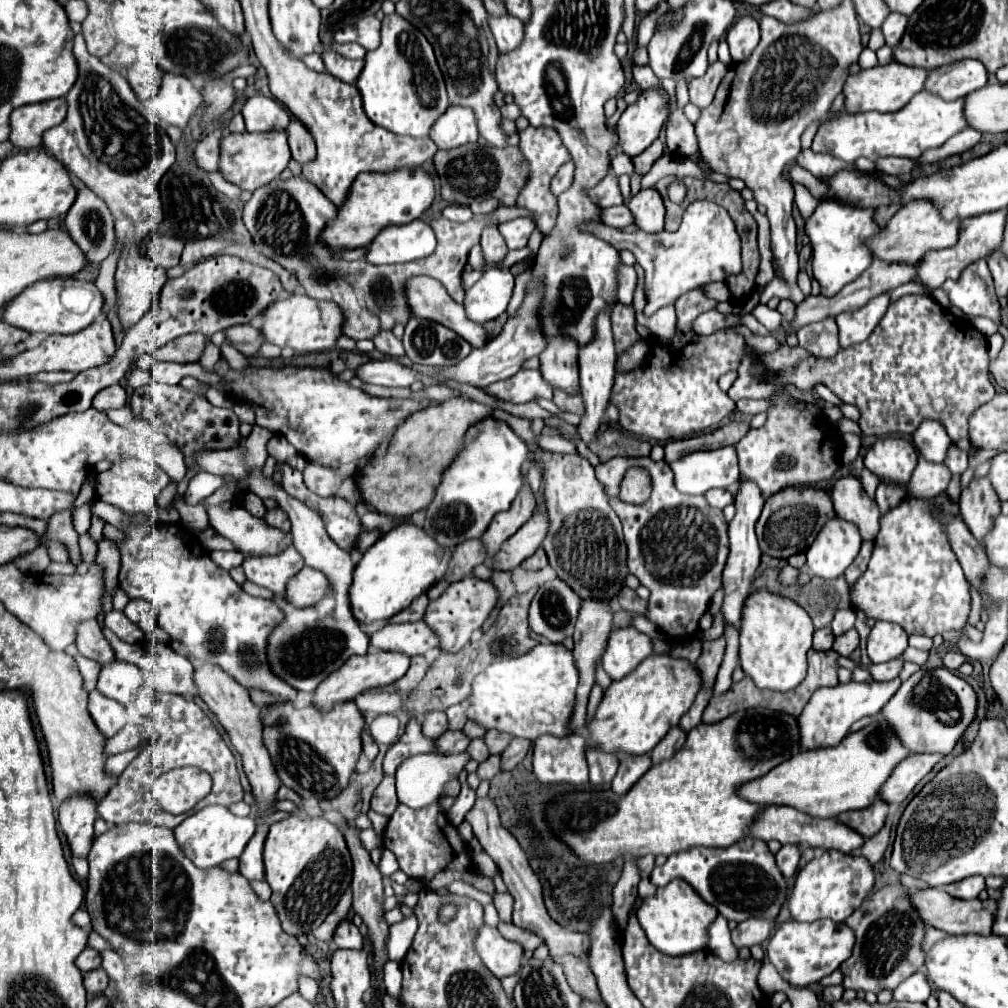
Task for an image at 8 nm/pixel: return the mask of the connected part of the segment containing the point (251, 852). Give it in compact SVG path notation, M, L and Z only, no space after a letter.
M258 828L254 832L254 838L250 838L246 850L240 856L240 870L238 872L248 880L264 880L262 852L264 852L266 834L268 834L266 828Z

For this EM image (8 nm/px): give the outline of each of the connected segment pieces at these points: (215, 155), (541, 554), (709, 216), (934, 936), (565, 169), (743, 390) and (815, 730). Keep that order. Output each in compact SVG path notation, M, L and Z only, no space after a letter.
M210 132L206 138L202 138L194 148L194 162L202 172L214 172L218 170L220 160L220 140L222 132Z
M540 548L540 550L536 550L534 556L530 556L528 560L522 562L522 568L528 568L528 570L540 570L540 568L544 568L546 564L548 564L546 552Z
M696 200L692 202L684 216L682 224L676 232L658 232L658 234L626 234L622 230L616 230L612 226L590 222L584 226L586 230L594 232L598 238L610 242L616 250L630 250L636 258L636 262L646 272L646 296L648 304L644 308L646 316L652 316L658 308L666 304L674 304L676 298L692 288L710 284L710 282L724 282L728 276L742 272L742 260L740 260L740 238L734 228L734 222L730 214L708 200Z
M926 928L926 938L924 938L924 942L922 942L922 948L924 950L930 950L930 946L934 946L934 942L938 942L938 940L942 940L942 938L946 938L948 934L946 932L940 932L940 930L936 930L936 928Z
M566 162L552 178L552 192L560 196L564 190L568 190L572 184L572 176L574 176L574 162Z
M744 356L742 366L738 368L738 378L732 384L732 388L728 390L728 396L734 402L738 402L742 398L766 398L774 390L776 390L774 384L766 386L766 384L760 384L760 382L754 382L754 378L750 376L750 360L748 360L748 356Z
M894 678L890 682L868 682L868 684L848 682L848 684L824 686L822 690L816 690L810 702L804 706L802 714L798 716L798 730L802 734L802 750L836 746L850 732L850 726L856 720L870 714L878 714L898 688L900 688L900 678Z

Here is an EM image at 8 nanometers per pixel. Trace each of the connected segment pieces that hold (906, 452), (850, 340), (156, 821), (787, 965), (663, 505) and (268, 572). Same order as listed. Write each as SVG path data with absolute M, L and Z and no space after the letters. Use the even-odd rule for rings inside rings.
M902 436L878 438L864 454L864 466L880 480L906 484L916 468L918 452Z
M880 294L872 298L864 308L836 316L840 332L840 348L850 348L858 342L864 342L878 326L886 310L888 310L888 294Z
M156 694L154 698L154 716L150 712L148 726L140 724L144 728L142 736L150 738L156 732L156 744L146 746L138 758L132 760L132 764L120 774L118 784L98 802L98 816L104 818L108 824L126 824L126 822L150 822L154 826L170 828L174 830L186 816L190 814L180 814L172 816L164 812L158 802L150 796L150 784L164 772L170 772L178 766L196 766L204 772L210 774L212 778L212 792L200 800L194 808L192 814L202 810L204 806L210 804L220 804L220 806L230 806L234 802L240 802L244 798L244 790L240 784L240 776L236 770L236 758L222 740L220 732L214 728L212 720L202 712L202 708L184 696L178 694Z
M788 920L768 940L766 956L776 966L780 976L792 986L808 986L820 982L824 976L834 972L854 948L854 932L844 922L794 922Z
M610 458L596 466L596 478L606 486L606 496L610 498L610 506L622 520L624 542L628 546L628 570L640 580L642 586L650 590L648 614L646 618L662 628L664 634L676 638L678 642L690 642L698 634L698 620L708 610L710 598L720 588L720 576L728 558L728 524L720 510L686 510L686 494L678 492L674 486L674 474L666 462L654 462L652 458ZM630 466L644 466L652 476L652 496L642 506L624 504L618 498L618 484L622 482L626 470Z
M288 546L278 556L248 556L244 558L242 568L250 582L268 588L274 594L284 594L286 582L304 568L304 562L294 546Z

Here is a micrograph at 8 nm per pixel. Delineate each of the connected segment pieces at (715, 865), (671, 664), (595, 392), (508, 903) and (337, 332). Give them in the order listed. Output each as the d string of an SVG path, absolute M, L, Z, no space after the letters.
M742 838L734 846L722 850L706 850L702 846L694 850L686 850L686 854L678 852L668 856L664 866L656 866L650 882L654 886L666 886L674 878L682 878L688 882L706 902L716 904L718 912L726 920L744 922L746 918L766 918L774 922L782 904L788 900L788 884L776 866L774 854L770 854L766 842L758 842L758 838Z
M668 654L648 656L634 672L612 682L606 690L594 720L588 724L586 746L596 746L612 754L618 750L628 754L648 754L672 726L678 726L680 718L692 706L700 686L702 674L698 674L698 668L692 662Z
M598 314L598 340L590 342L590 346L586 346L586 350L580 350L580 388L582 388L586 414L582 416L578 434L586 444L598 436L600 418L604 414L604 408L608 406L610 390L614 384L614 364L616 364L616 350L614 350L614 340L612 340L610 314Z
M496 892L492 898L494 898L494 906L496 906L498 914L500 914L500 920L510 922L510 914L512 914L512 908L514 908L514 900L510 898L510 894Z
M292 294L284 300L274 302L266 310L266 318L260 330L266 342L272 342L280 348L290 346L296 352L322 352L336 346L338 338L342 336L342 326L344 326L344 312L336 302L314 300L306 294Z

